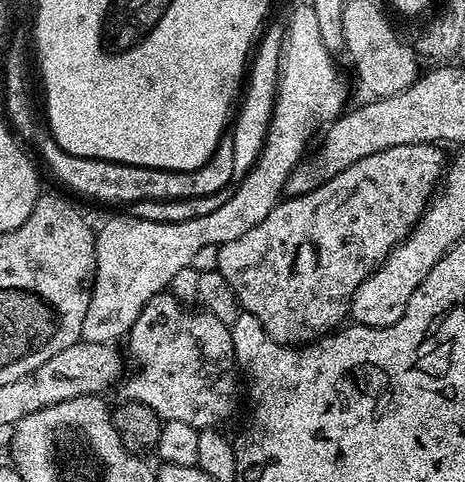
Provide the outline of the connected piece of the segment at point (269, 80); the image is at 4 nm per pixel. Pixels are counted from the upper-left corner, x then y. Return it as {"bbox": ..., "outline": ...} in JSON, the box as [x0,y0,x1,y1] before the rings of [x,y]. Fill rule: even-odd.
{"bbox":[232,20,286,179],"outline":[[[273,20],[265,26],[264,32],[257,42],[256,52],[252,57],[252,68],[248,73],[248,81],[250,77],[250,86],[246,89],[246,98],[243,99],[242,106],[240,106],[241,101],[237,106],[236,116],[232,121],[234,146],[236,147],[236,167],[234,168],[234,176],[238,179],[245,177],[246,172],[248,172],[250,168],[254,166],[254,162],[258,160],[260,151],[264,147],[264,139],[268,135],[270,120],[274,114],[274,94],[278,91],[278,63],[284,48],[286,26],[281,20],[279,22],[272,21]]]}

